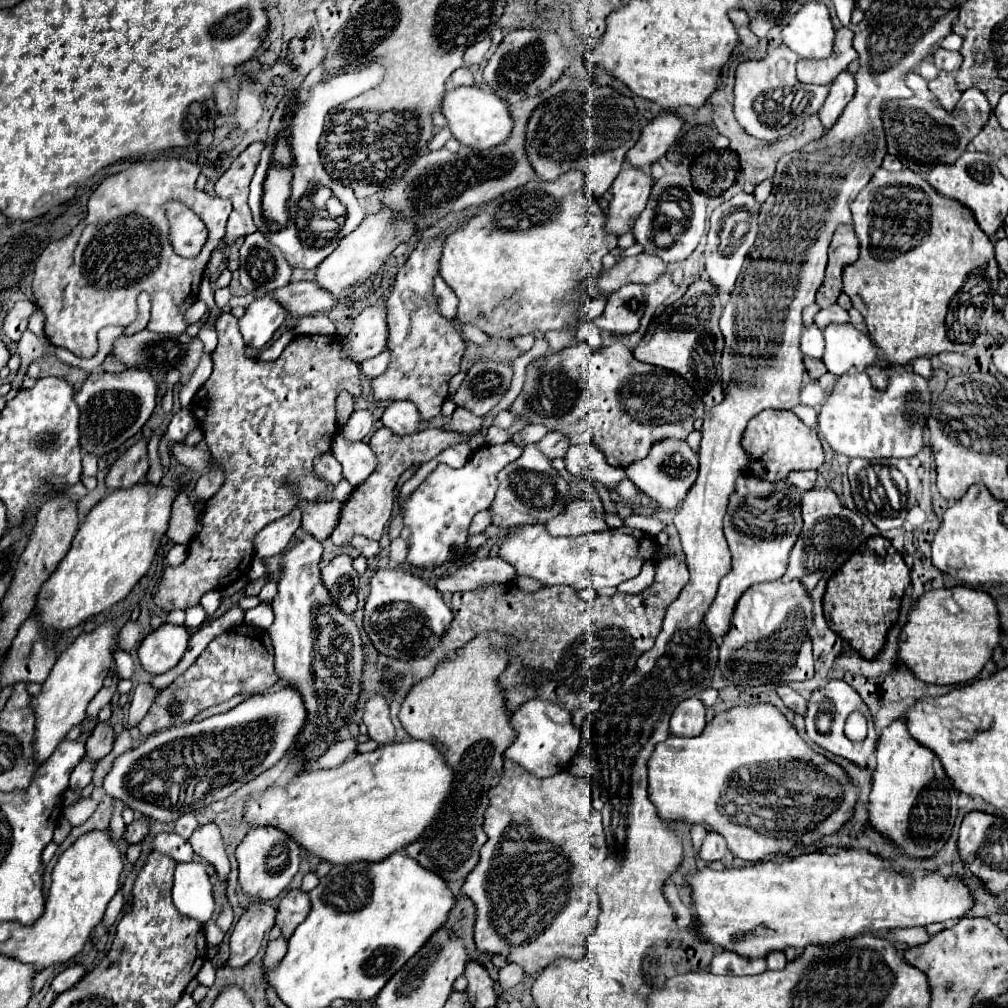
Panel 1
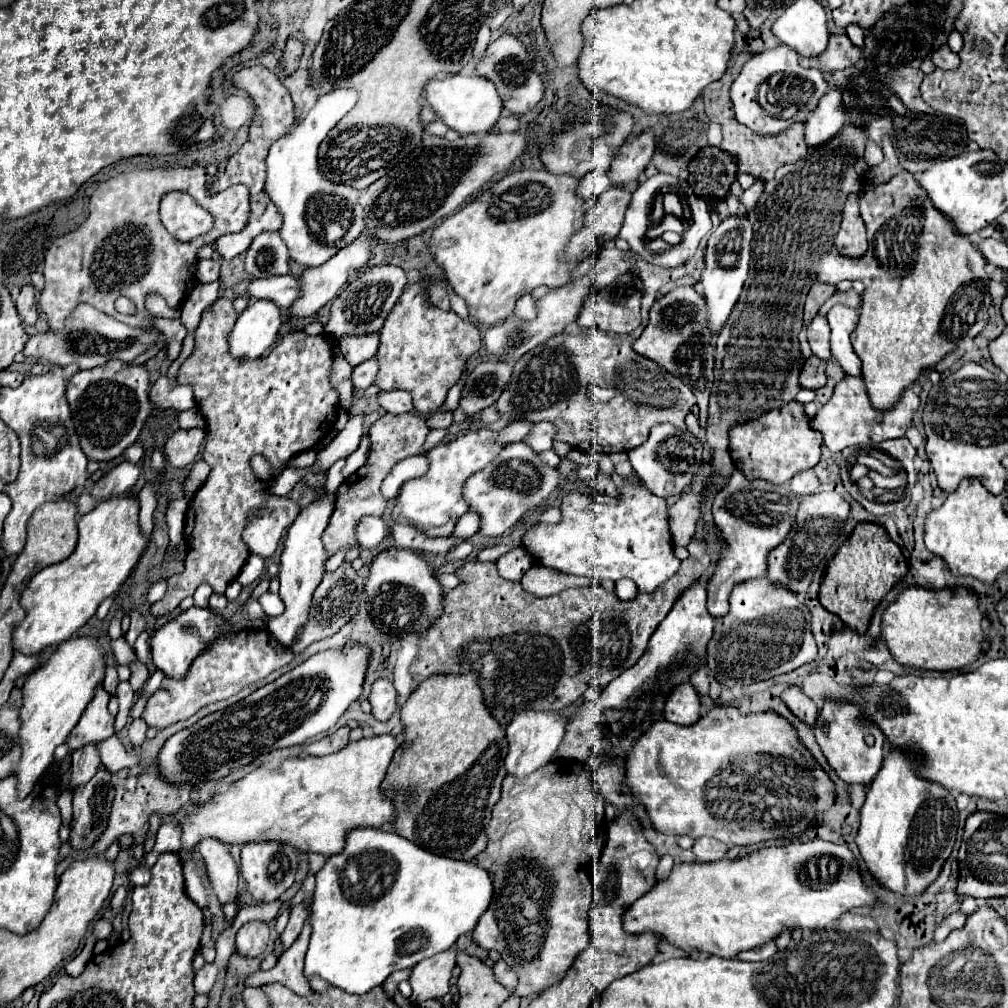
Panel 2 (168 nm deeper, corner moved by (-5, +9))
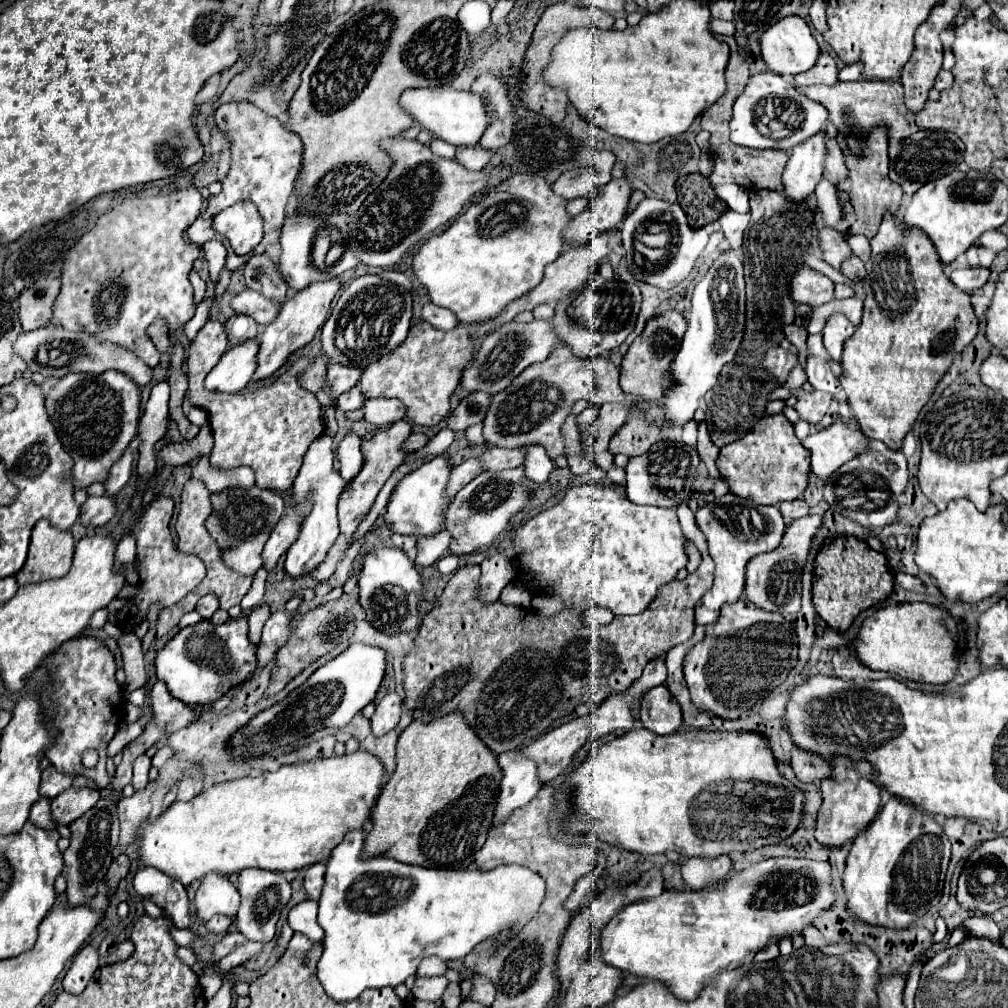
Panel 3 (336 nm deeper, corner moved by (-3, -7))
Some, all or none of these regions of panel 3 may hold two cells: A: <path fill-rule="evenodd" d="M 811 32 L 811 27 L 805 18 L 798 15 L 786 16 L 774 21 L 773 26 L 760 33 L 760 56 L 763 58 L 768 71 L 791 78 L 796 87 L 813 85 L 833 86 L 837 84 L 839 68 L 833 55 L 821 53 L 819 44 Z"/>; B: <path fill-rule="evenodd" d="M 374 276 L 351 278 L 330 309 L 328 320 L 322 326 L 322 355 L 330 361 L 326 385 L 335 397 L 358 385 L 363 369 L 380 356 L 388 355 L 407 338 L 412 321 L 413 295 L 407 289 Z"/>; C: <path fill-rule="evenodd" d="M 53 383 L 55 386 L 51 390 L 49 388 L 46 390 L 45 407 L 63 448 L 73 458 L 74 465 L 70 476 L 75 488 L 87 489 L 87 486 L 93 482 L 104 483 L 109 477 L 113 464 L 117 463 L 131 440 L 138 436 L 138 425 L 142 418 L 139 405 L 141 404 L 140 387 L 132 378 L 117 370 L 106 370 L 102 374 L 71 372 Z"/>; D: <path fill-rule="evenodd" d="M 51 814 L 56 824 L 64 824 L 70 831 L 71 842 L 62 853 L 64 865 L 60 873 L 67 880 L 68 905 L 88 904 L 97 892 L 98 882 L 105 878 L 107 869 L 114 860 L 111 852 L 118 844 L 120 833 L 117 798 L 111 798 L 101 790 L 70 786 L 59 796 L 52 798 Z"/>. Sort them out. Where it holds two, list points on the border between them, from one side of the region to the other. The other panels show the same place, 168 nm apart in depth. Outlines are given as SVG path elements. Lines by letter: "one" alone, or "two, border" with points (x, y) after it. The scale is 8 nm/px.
A: two, border (822, 53), (810, 68), (797, 73), (791, 78)
B: two, border (330, 365), (332, 363), (357, 365), (362, 369)
C: one
D: two, border (103, 793), (91, 807), (68, 826)

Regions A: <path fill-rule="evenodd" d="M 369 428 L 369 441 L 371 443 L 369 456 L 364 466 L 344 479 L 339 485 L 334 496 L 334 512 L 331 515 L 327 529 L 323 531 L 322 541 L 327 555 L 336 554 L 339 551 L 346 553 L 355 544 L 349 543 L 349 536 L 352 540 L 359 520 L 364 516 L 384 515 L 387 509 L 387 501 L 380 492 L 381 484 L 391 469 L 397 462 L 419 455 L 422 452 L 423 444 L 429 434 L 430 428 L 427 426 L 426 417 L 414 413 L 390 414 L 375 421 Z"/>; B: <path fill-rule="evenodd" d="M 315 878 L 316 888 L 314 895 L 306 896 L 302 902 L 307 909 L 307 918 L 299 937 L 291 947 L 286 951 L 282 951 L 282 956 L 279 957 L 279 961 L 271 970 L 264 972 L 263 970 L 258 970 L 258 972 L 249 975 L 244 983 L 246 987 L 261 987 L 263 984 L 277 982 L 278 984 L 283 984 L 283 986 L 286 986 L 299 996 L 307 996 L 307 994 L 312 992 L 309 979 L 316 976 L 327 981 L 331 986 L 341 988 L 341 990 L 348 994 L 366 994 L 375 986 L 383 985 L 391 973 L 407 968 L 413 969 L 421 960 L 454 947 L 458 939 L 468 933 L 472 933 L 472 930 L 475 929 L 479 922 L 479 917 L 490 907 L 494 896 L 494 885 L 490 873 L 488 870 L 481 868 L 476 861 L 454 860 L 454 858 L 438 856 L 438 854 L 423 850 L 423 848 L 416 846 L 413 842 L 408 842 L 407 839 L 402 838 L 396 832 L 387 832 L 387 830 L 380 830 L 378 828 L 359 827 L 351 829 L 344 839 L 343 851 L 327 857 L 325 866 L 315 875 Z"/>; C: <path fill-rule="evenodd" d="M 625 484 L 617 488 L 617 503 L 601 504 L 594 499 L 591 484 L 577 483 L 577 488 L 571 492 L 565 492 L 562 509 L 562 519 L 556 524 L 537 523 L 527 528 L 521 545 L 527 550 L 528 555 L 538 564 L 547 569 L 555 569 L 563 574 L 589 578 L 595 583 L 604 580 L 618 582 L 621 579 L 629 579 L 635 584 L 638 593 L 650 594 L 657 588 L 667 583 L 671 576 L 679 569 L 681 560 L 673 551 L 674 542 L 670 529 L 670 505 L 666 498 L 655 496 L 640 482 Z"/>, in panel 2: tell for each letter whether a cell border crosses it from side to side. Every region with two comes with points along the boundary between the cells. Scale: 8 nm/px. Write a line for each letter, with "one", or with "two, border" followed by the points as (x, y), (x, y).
A: one
B: two, border (314, 895), (309, 920), (311, 933), (303, 961), (303, 975), (308, 980)
C: one

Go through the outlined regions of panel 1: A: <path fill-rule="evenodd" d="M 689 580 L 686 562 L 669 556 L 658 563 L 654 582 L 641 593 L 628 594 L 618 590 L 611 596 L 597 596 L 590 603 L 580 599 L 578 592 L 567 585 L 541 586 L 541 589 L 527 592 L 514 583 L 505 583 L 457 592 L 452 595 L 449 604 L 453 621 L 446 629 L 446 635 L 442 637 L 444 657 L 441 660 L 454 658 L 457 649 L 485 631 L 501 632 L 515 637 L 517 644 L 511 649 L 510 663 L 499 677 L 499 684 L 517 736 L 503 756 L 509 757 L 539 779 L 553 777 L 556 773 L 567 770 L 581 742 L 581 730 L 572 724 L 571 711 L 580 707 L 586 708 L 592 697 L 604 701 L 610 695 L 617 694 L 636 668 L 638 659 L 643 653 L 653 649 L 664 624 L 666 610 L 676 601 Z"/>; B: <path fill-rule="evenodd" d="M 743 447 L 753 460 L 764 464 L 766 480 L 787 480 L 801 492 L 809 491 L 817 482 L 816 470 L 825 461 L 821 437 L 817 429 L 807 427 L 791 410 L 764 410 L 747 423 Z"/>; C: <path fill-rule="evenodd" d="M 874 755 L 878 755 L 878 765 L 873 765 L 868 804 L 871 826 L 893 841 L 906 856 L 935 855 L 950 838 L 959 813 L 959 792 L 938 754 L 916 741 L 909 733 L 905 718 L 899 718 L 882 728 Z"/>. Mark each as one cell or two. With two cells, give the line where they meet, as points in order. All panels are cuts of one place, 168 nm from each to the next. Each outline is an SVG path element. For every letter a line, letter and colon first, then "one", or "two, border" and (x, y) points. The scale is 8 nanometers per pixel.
A: two, border (570, 712), (559, 702), (534, 697), (520, 704), (511, 714)
B: two, border (815, 470), (795, 469), (785, 477), (786, 479)
C: one

